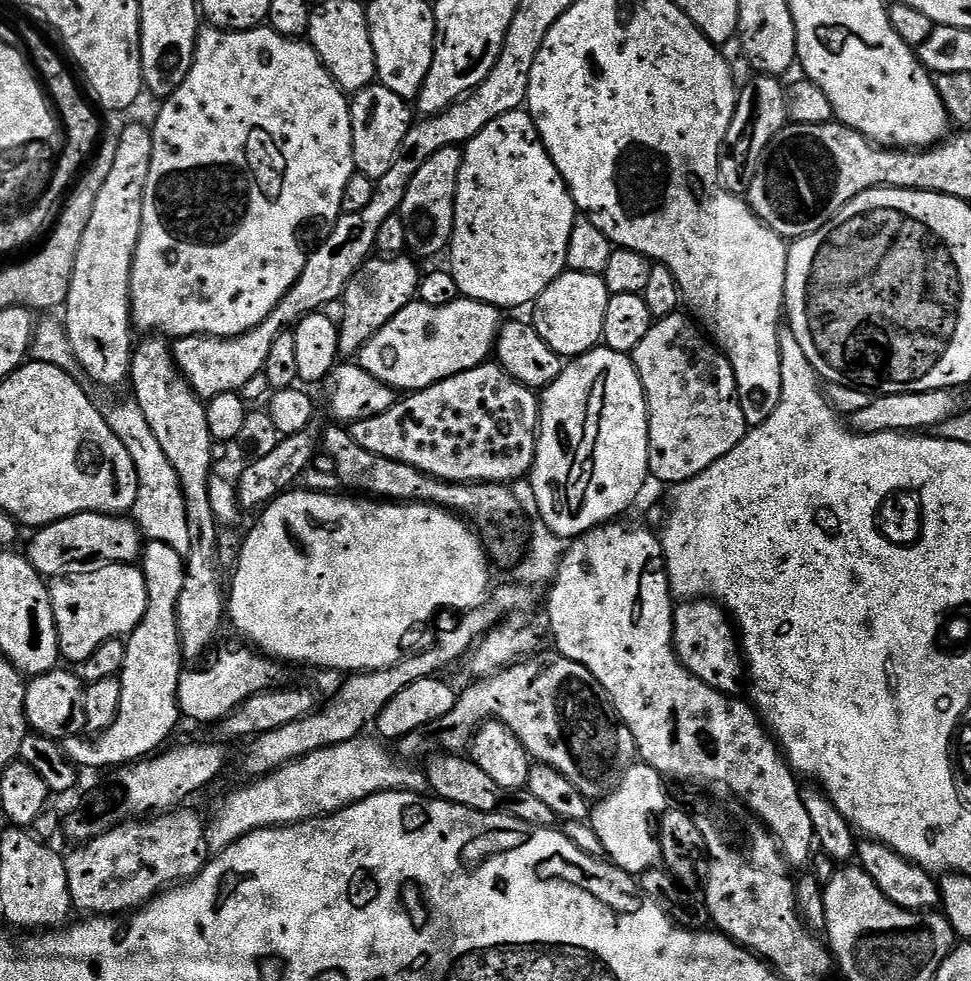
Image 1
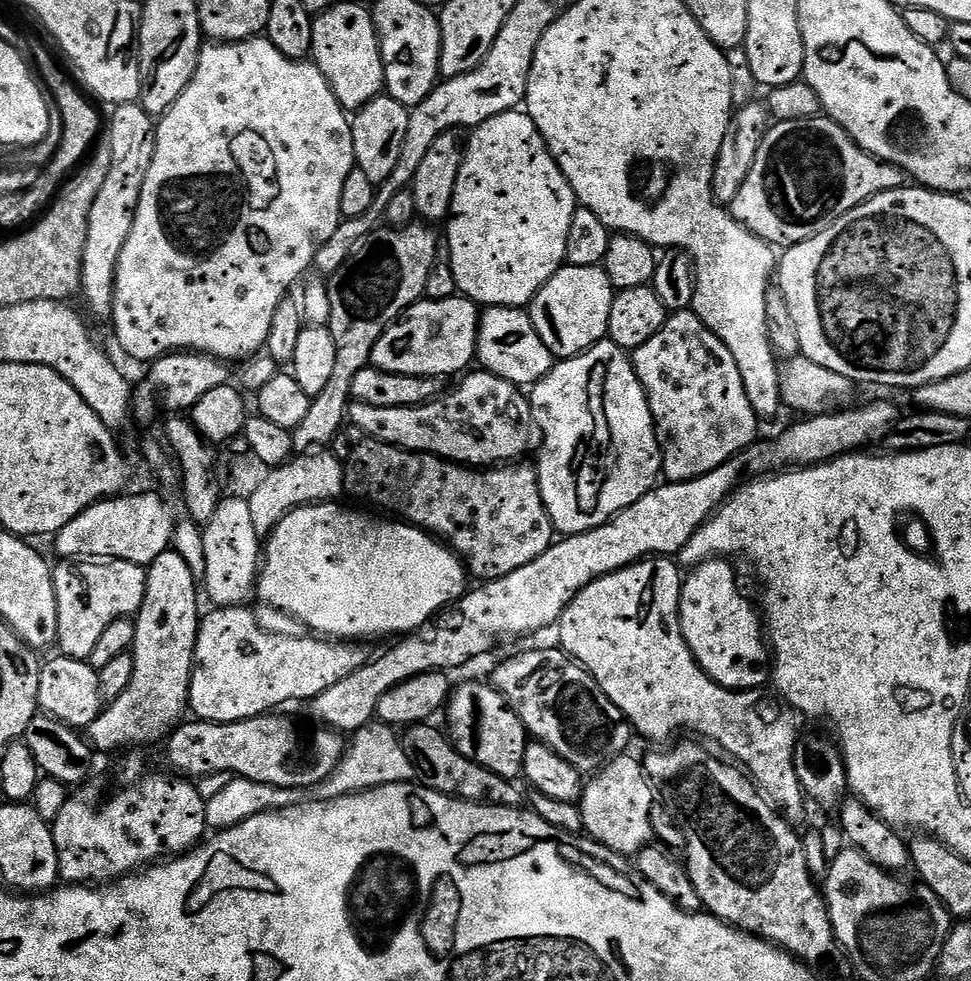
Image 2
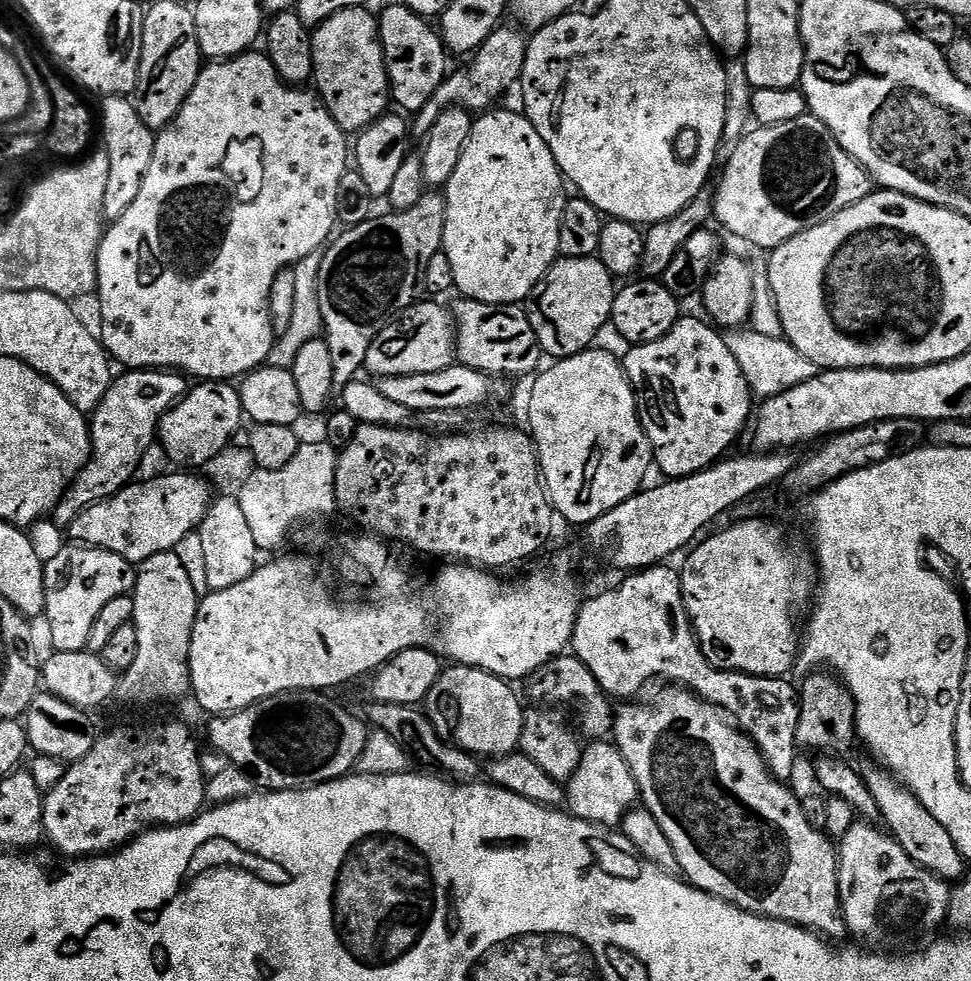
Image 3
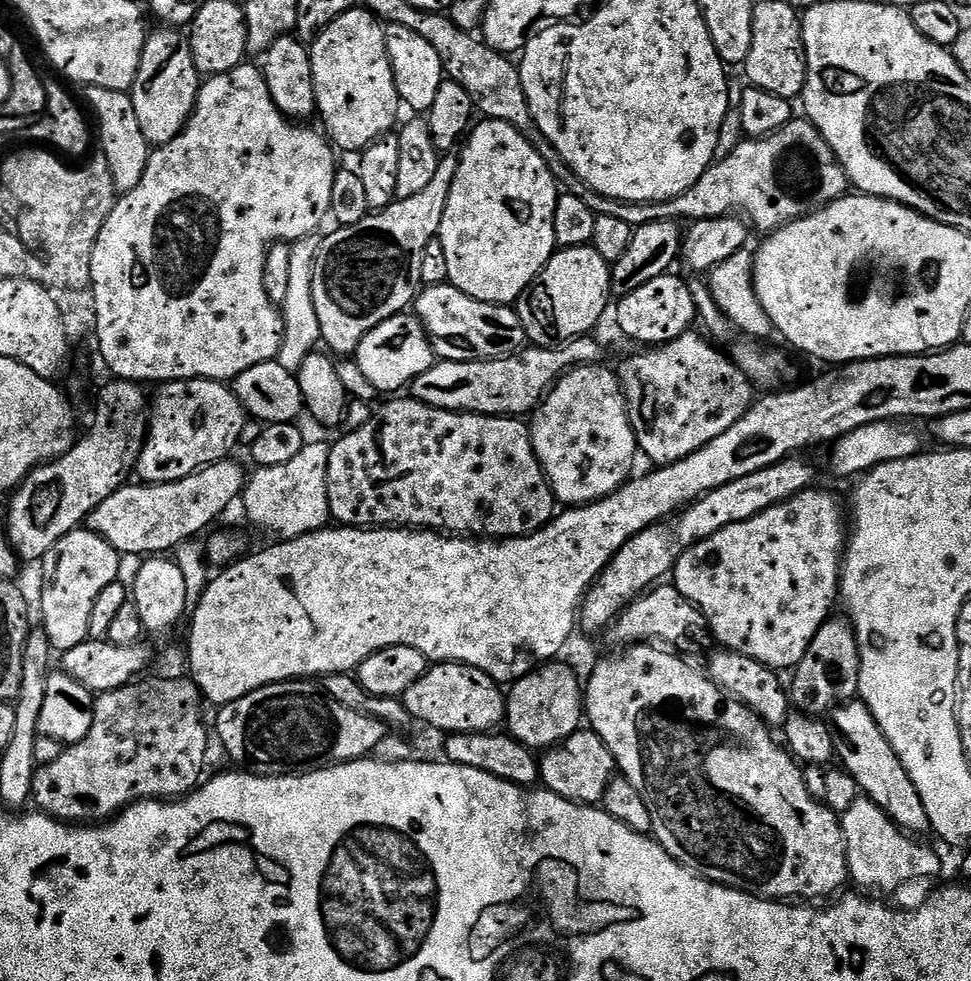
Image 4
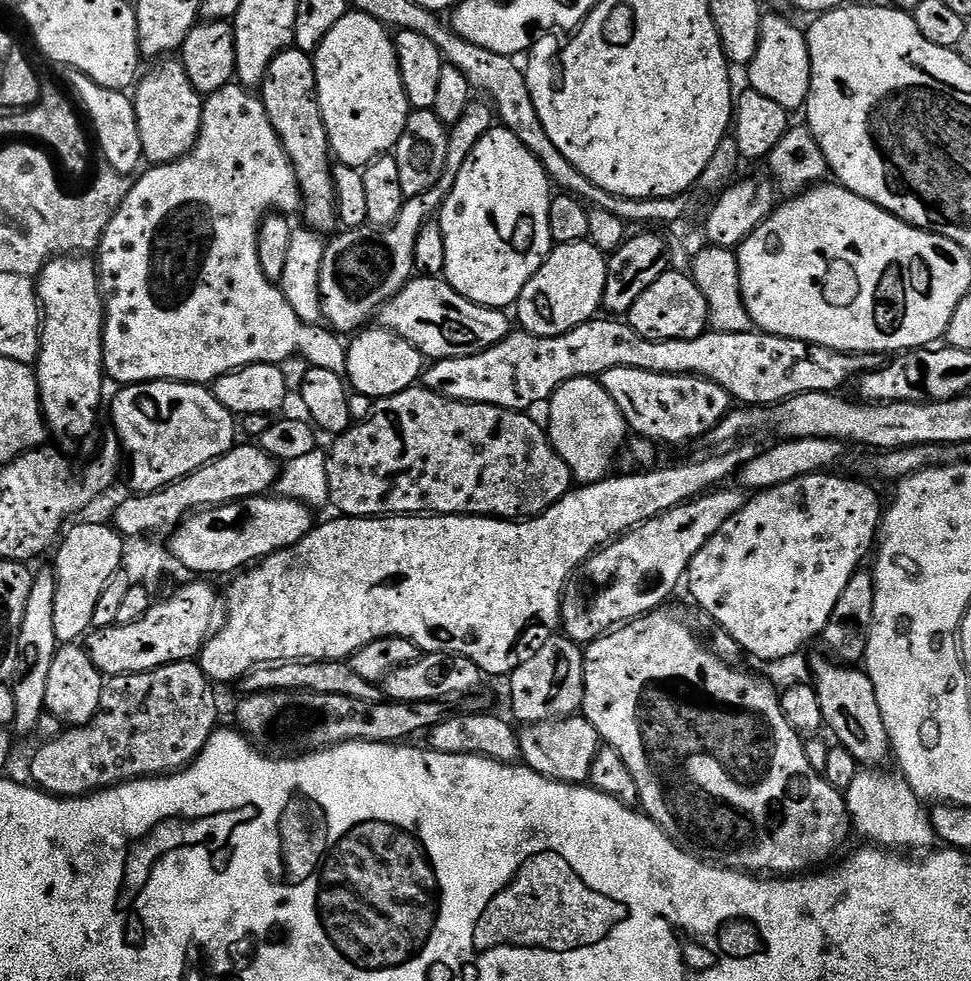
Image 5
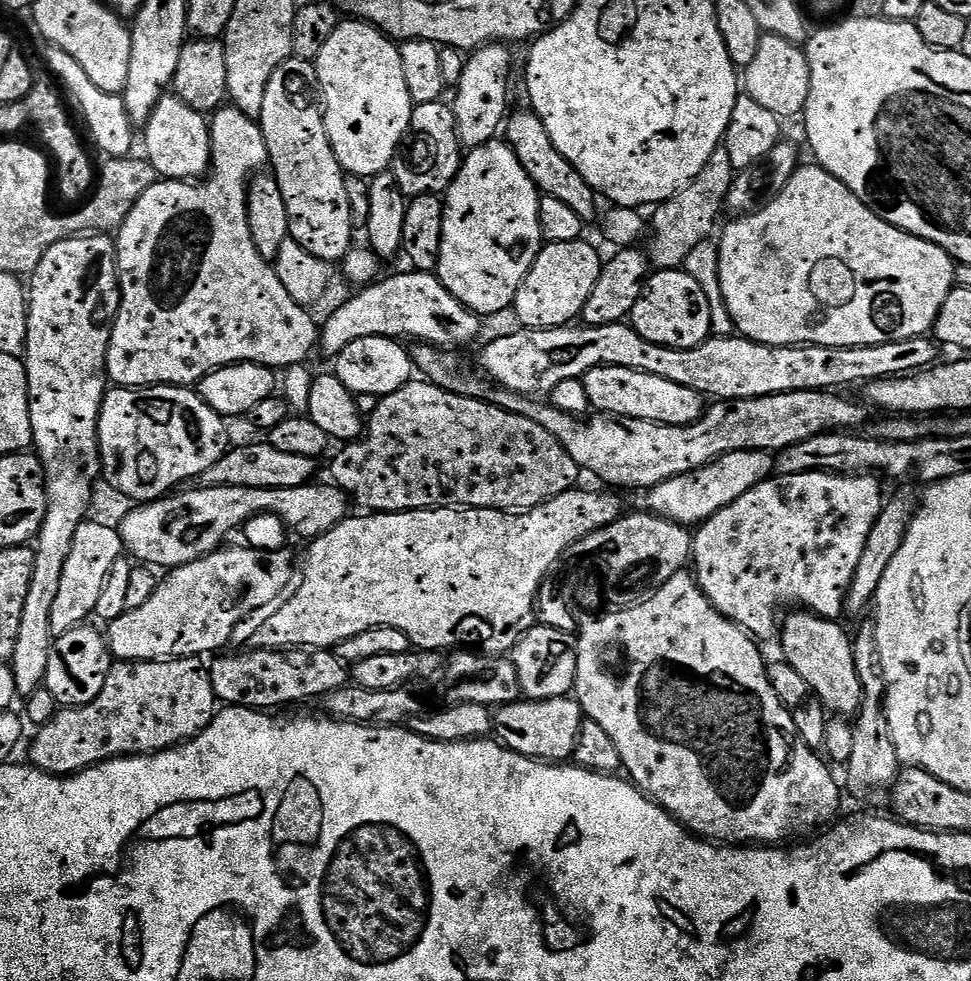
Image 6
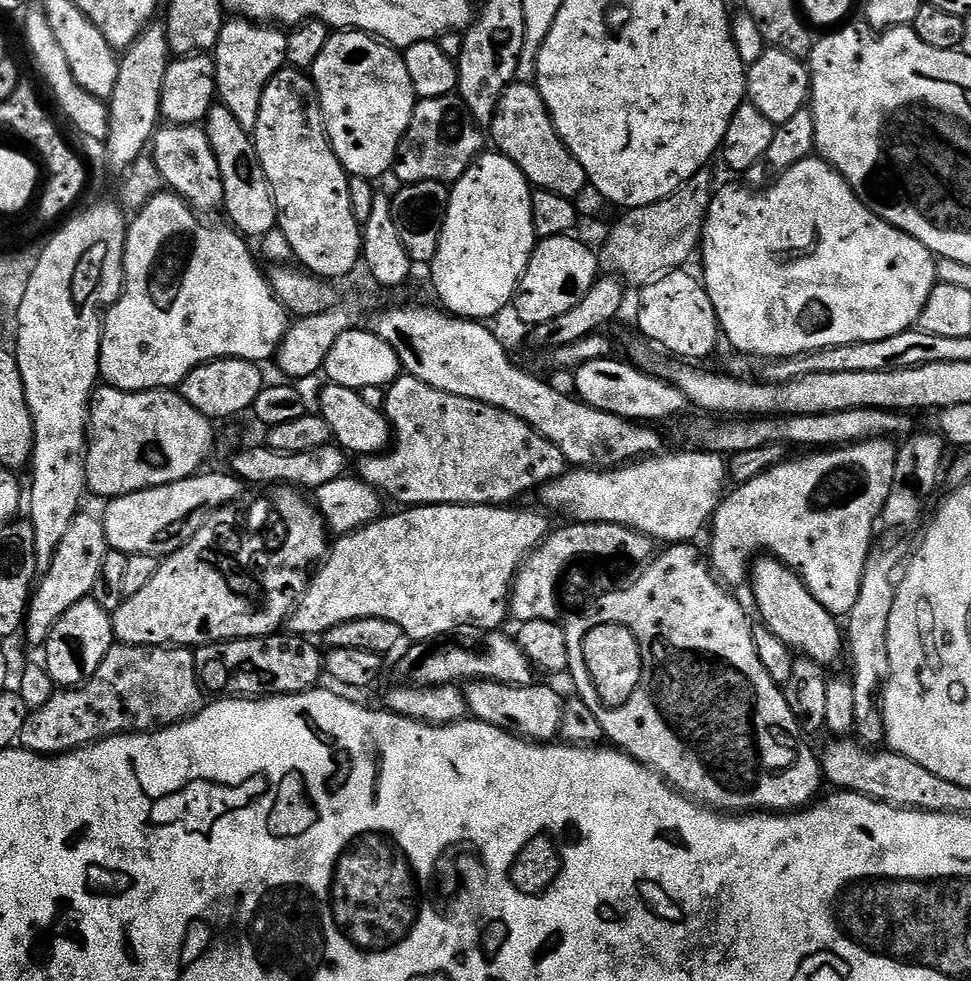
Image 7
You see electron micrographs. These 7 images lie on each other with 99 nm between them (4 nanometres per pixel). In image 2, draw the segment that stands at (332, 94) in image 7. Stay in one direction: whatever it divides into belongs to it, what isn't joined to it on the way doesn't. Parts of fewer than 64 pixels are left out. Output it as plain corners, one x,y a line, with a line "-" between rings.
338,2
319,13
312,21
311,59
326,78
334,98
346,110
366,106
375,96
385,91
384,63
380,53
380,39
372,13
360,4

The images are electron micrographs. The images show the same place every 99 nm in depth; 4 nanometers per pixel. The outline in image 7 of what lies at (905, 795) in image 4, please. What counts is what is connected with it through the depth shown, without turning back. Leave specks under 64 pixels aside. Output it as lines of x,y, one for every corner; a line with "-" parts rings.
763,555
755,561
750,574
750,589
756,599
756,608
764,619
763,627
776,635
784,647
821,666
829,666
845,651
846,640
837,617
827,612
810,594
803,578
793,568
774,556

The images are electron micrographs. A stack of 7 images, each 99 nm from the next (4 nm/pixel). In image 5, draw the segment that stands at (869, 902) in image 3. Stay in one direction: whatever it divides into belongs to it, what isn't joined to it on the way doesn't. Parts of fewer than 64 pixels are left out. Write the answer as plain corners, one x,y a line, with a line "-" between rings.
860,770
847,788
846,799
851,827
855,831
857,828
868,839
865,841
885,850
931,849
937,839
929,809
920,797
914,794
903,775
887,776
886,773
878,771
882,770

